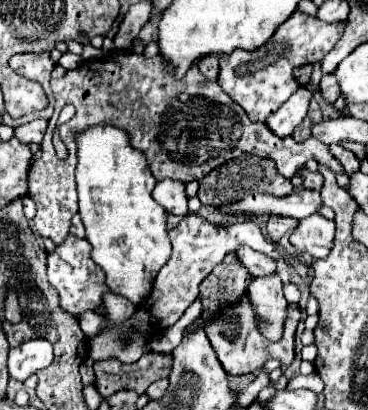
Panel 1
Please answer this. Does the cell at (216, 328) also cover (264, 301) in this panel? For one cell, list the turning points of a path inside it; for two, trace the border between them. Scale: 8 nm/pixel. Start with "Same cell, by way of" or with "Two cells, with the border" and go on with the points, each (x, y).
Two cells, with the border (248, 293), (258, 317), (260, 332), (263, 332), (263, 335), (268, 340), (274, 342), (277, 342), (282, 337), (288, 304)

